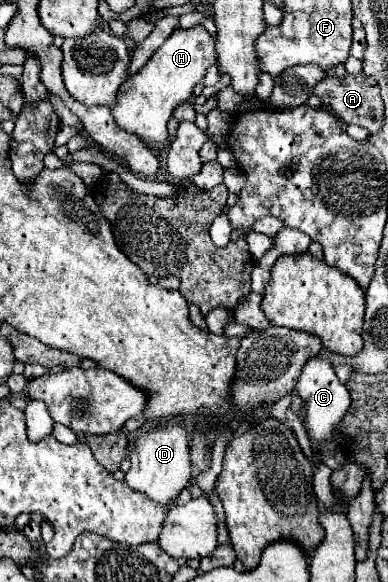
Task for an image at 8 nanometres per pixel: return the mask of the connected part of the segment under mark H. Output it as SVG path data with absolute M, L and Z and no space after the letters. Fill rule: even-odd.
M192 26L188 30L176 28L154 56L120 86L116 104L112 106L118 112L120 128L142 140L152 140L154 146L166 144L170 138L168 122L172 110L192 96L194 86L202 82L206 68L212 64L216 64L214 38L204 30L204 26Z

